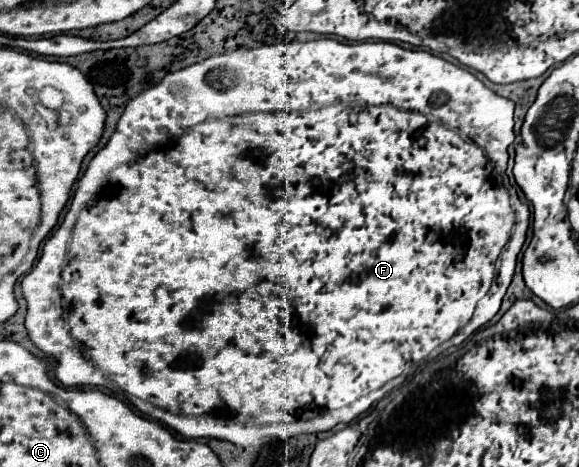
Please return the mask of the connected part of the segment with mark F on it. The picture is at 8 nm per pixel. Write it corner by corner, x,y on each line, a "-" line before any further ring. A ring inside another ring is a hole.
318,39
318,41
308,41
308,43
294,41
280,42
272,45
264,44
262,47
258,47
258,49
238,49
238,51
228,53
228,55
210,57
208,61
202,61
202,63
190,65
186,69
168,73
158,85
142,91
138,97
134,97
126,105
126,109
124,109
124,113
122,113
122,117
120,117
120,121
116,125
116,131
114,131
112,139
108,141
108,145
104,149
100,149
92,157
84,177
78,181
74,197
70,201
70,209
68,209
64,221
48,237
48,241
44,243
42,257
38,259
34,269
22,279
22,293
24,293
26,303
28,303
26,331
30,335
30,341
38,349
42,349
48,357
52,357
56,361
56,377
58,377
58,381
62,385
66,385
66,387
78,387
78,385
105,387
106,377
107,384
109,383
108,386
110,386
113,393
122,393
124,399
143,415
168,425
170,429
174,429
180,435
187,437
186,439
222,439
222,445
234,445
232,447
234,451
238,451
238,449
258,449
260,451
263,446
279,437
292,437
292,435
300,435
300,433
328,431
328,429
332,429
338,423
349,424
361,414
367,412
374,403
385,397
395,387
412,378
414,374
418,373
426,365
429,359
435,358
451,348
460,346
498,313
502,297
504,297
504,293
506,293
510,281
512,281
512,273
514,273
514,265
516,265
516,255
518,255
518,251
520,251
520,247
522,247
522,243
526,239
526,227
529,227
531,215
528,203
521,201
517,194
514,193
512,185
508,183
508,175
506,175
508,147
516,139
512,113
514,113
514,103
510,99
504,99
504,97
496,95
494,91
490,91
470,71
466,71
466,69
462,69
462,67
458,67
458,65
454,65
454,63
450,63
450,61
438,57
438,55
422,51
421,48
404,49
404,47
388,41
340,43
336,39

